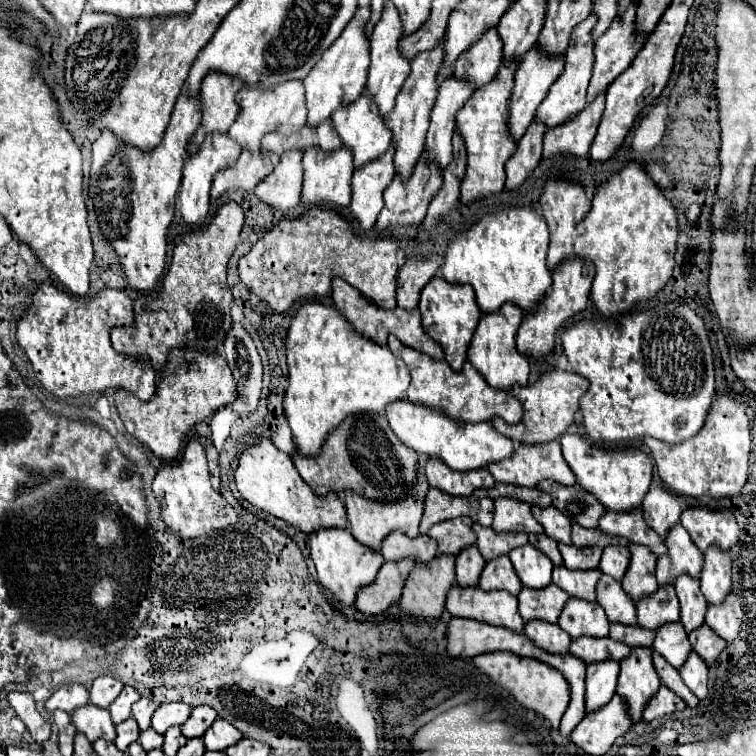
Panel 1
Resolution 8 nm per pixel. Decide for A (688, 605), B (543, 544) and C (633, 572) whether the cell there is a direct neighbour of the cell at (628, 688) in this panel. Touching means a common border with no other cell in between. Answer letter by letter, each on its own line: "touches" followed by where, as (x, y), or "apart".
A: apart
B: apart
C: apart

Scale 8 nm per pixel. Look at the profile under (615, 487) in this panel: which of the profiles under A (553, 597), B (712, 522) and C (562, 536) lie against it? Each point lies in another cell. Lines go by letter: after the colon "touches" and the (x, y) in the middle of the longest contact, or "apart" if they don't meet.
A: apart
B: apart
C: apart

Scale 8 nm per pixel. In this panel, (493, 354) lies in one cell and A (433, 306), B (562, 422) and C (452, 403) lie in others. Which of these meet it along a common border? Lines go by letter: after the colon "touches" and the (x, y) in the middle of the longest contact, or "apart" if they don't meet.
A: touches (472, 338)
B: touches (518, 386)
C: touches (486, 380)

